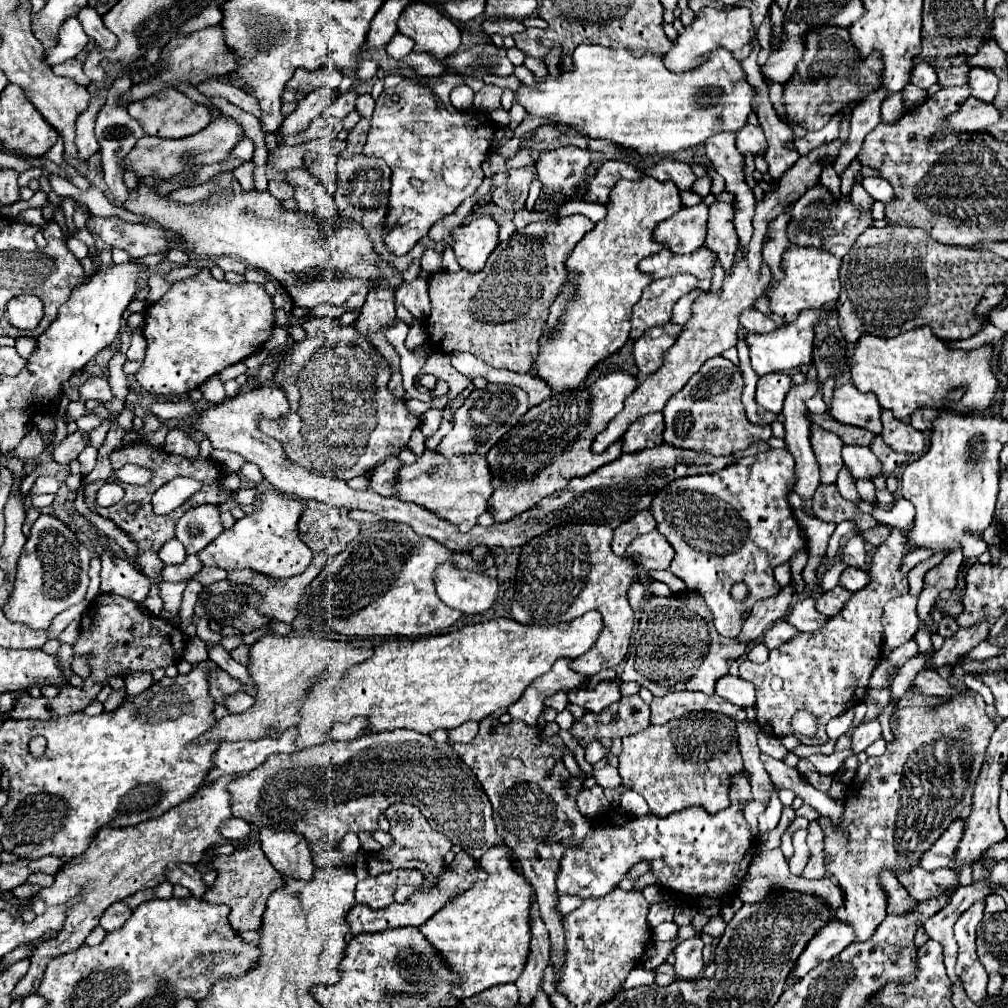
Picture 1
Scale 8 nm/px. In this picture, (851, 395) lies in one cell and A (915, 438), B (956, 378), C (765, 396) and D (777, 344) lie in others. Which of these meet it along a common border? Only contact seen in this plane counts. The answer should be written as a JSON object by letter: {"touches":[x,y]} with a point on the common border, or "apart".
{"A":{"touches":[881,421]},"B":{"touches":[868,392]},"C":"apart","D":"apart"}

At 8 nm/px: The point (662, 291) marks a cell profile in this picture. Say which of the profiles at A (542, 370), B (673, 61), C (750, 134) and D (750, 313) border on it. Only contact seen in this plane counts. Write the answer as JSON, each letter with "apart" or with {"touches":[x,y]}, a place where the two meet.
{"A":{"touches":[633,306]},"B":"apart","C":"apart","D":"apart"}

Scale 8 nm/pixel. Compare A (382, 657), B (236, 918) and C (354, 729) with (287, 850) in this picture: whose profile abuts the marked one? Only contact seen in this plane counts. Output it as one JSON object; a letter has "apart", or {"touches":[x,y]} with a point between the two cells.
{"A":"apart","B":{"touches":[269,860]},"C":"apart"}

